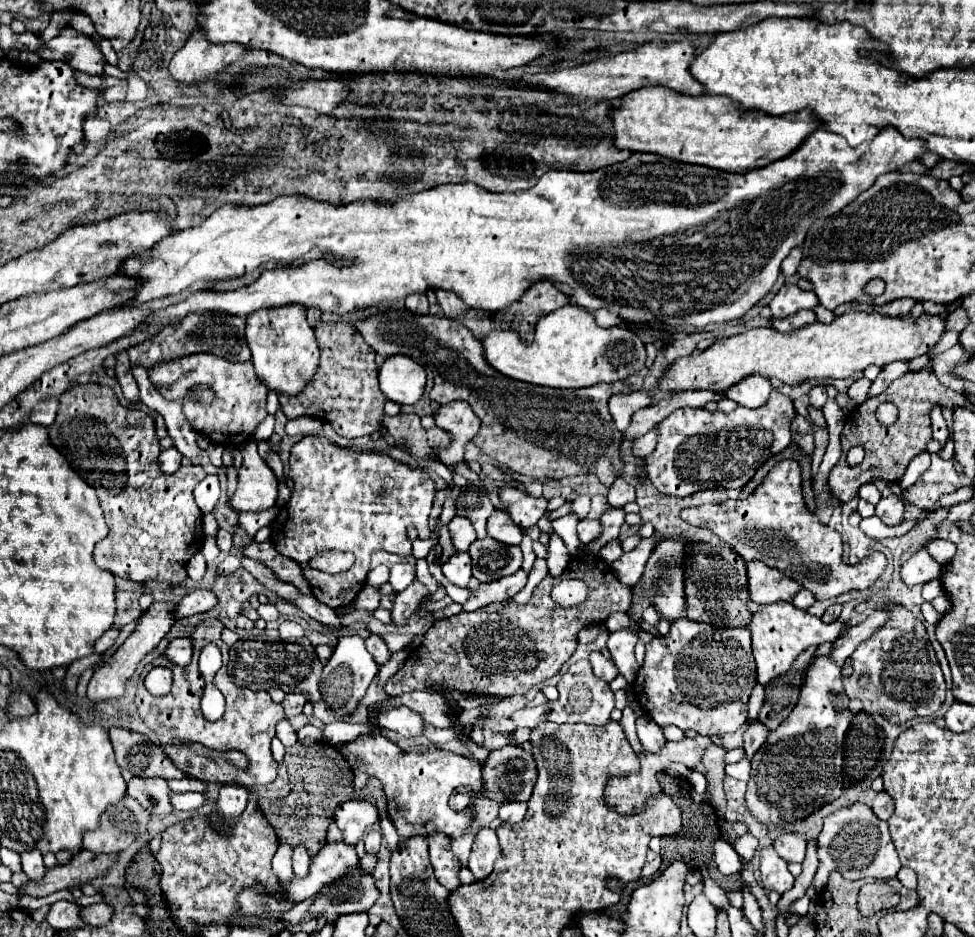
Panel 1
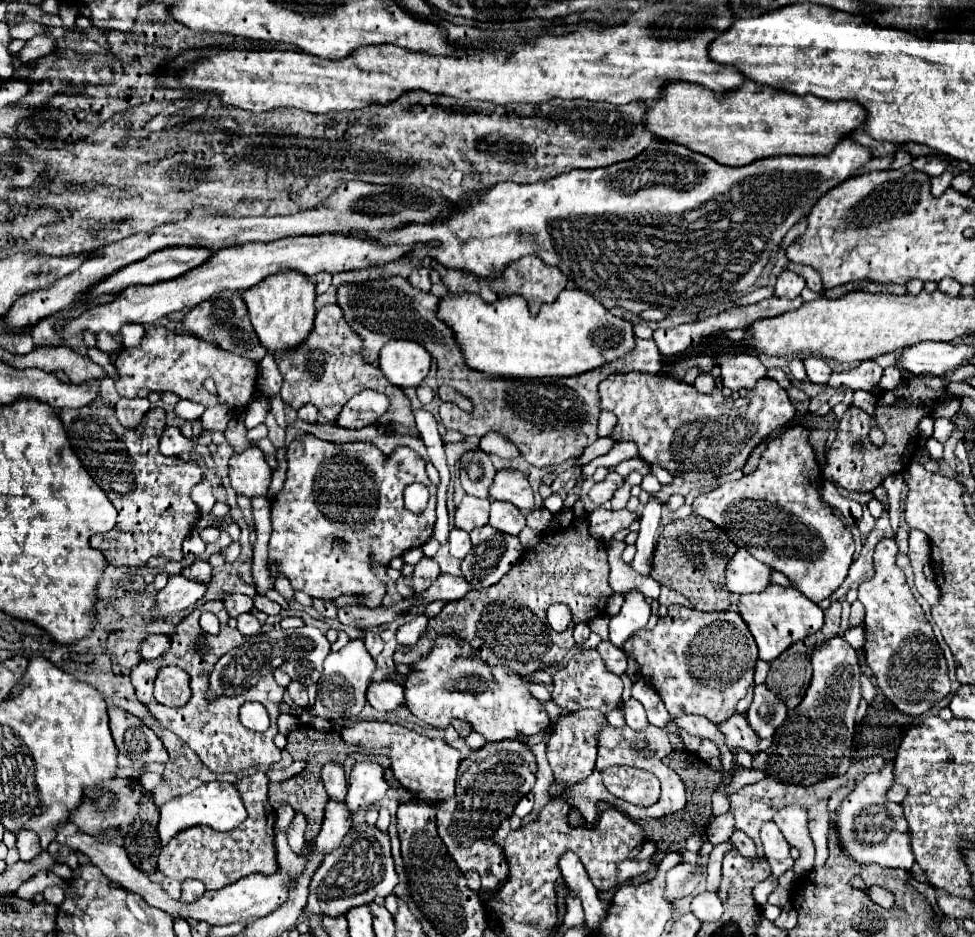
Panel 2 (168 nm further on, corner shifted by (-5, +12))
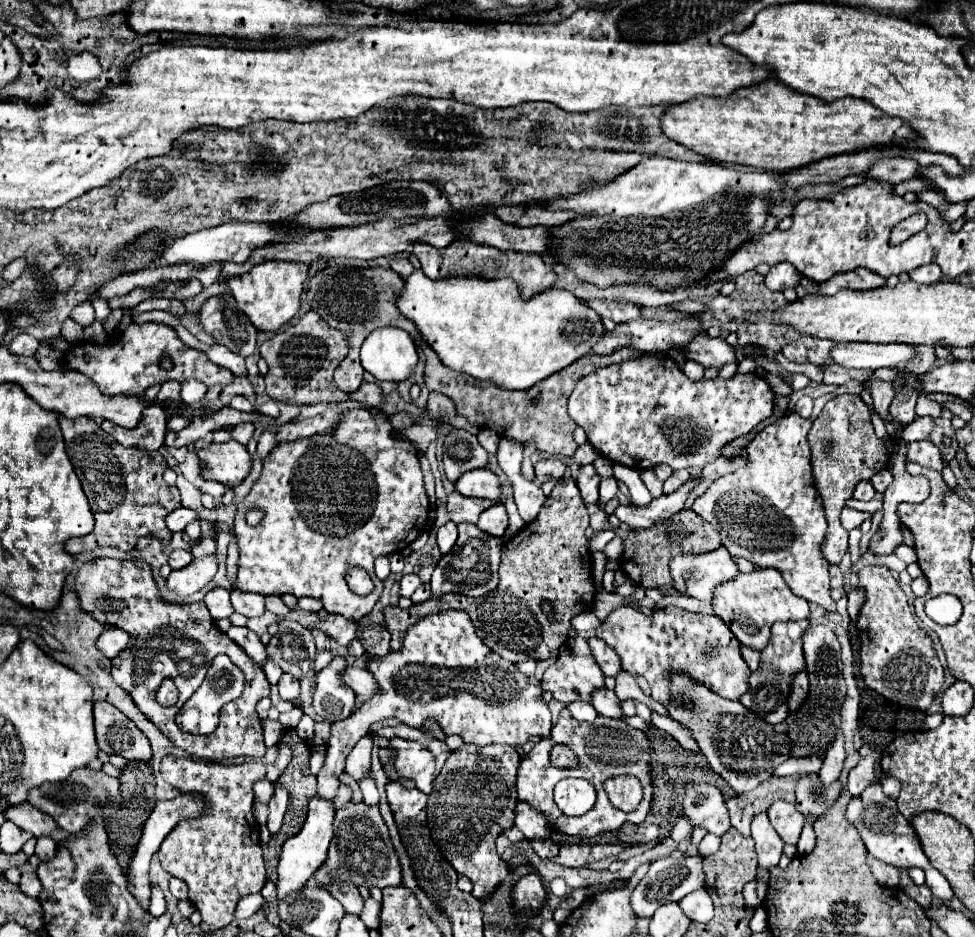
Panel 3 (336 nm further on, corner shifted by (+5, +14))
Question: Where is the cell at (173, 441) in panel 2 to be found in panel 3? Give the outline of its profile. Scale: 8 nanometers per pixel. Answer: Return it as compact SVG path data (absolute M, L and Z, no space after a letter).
M152 406L146 410L144 420L138 428L122 428L112 422L102 422L102 430L108 432L118 444L126 448L144 448L144 452L158 450L164 444L166 434L166 416L160 406Z

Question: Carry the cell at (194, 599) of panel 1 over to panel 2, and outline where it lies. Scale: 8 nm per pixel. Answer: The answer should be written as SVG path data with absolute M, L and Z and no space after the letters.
M194 562L190 568L186 568L182 572L188 580L196 580L196 582L202 582L202 584L210 584L212 580L212 566L208 562Z

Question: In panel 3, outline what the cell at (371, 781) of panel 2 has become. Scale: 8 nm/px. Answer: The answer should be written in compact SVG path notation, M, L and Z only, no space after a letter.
M366 734L356 742L356 746L350 750L346 758L346 772L354 780L360 780L370 770L370 754L372 754L372 738Z

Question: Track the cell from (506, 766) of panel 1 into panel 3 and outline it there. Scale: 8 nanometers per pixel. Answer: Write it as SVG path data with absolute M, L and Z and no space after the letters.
M466 744L450 754L428 796L426 812L434 844L456 872L470 878L474 884L472 896L476 898L500 886L508 876L508 868L496 854L494 842L514 826L518 766L520 756L512 746L492 744L478 748Z

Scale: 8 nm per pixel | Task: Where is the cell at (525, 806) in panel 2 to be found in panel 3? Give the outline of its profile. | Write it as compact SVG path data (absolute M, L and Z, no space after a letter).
M518 804L516 806L516 826L528 840L550 836L548 820L544 818L544 814L536 812L528 804Z

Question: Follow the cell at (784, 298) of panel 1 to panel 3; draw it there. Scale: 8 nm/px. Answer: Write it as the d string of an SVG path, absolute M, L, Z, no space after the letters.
M780 262L780 264L772 266L770 272L766 274L766 286L770 290L784 290L790 286L798 286L800 278L802 276L796 272L796 268L792 268L792 264Z

